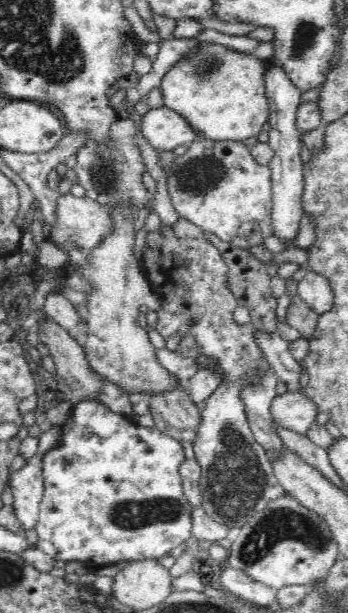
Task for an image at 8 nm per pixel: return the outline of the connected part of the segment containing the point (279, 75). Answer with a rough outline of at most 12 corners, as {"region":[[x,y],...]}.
{"region":[[277,64],[265,73],[272,233],[294,241],[305,186],[297,109]]}

